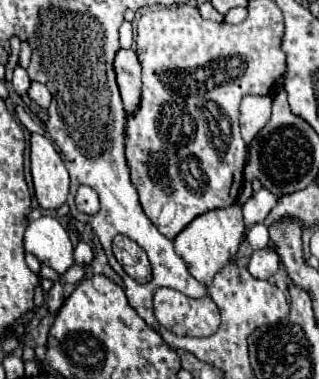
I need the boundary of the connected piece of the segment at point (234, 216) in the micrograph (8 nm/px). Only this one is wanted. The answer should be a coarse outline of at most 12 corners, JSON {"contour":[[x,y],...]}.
{"contour":[[242,205],[198,215],[174,237],[204,285],[244,239]]}

